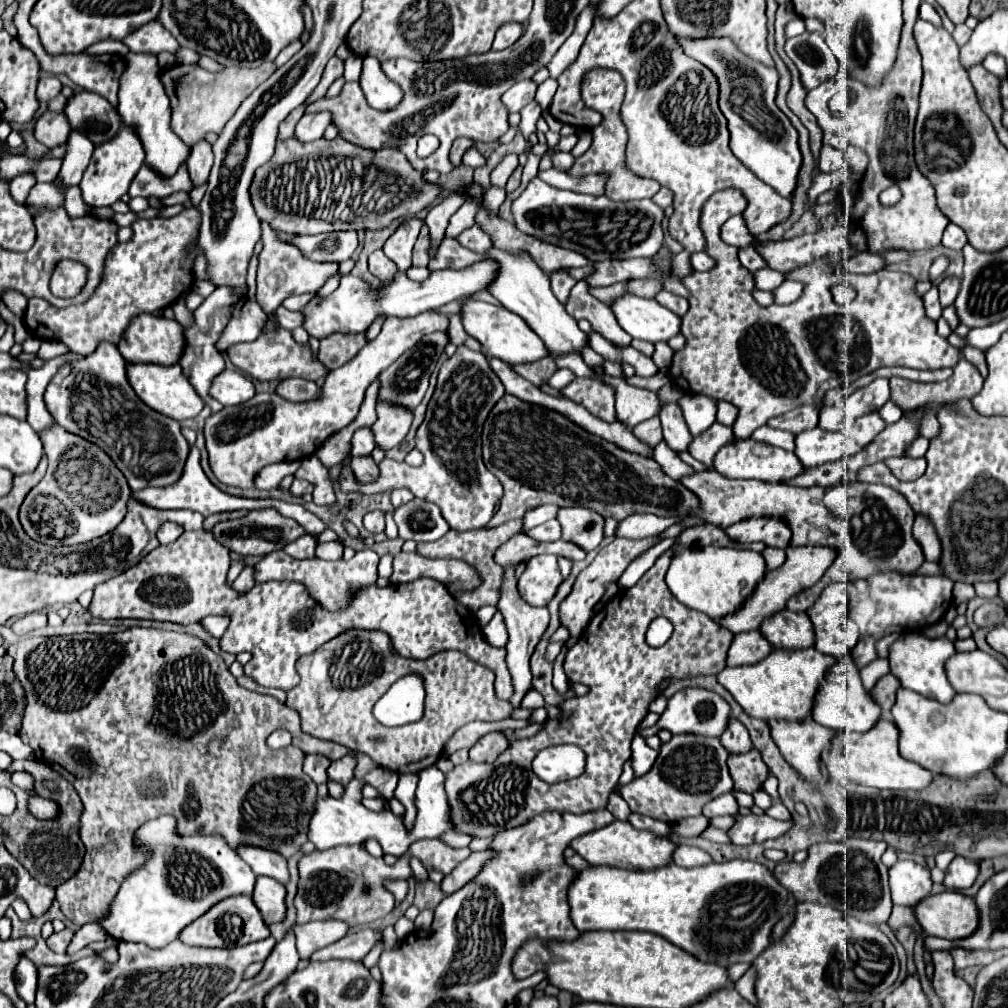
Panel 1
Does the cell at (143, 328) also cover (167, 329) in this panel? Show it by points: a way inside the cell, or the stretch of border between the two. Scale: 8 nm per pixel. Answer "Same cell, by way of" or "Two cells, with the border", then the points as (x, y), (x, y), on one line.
Same cell, by way of (154, 336)

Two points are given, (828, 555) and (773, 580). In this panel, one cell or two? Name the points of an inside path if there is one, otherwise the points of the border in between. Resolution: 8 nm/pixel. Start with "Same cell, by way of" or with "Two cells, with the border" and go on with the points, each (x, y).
Same cell, by way of (780, 580)

